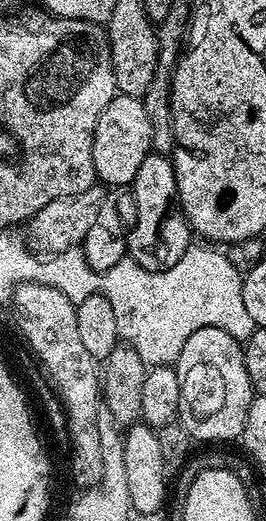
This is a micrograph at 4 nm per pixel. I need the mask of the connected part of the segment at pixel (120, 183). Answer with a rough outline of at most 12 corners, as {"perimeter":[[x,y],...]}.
{"perimeter":[[117,93],[94,129],[94,169],[127,188],[153,154],[144,100]]}

